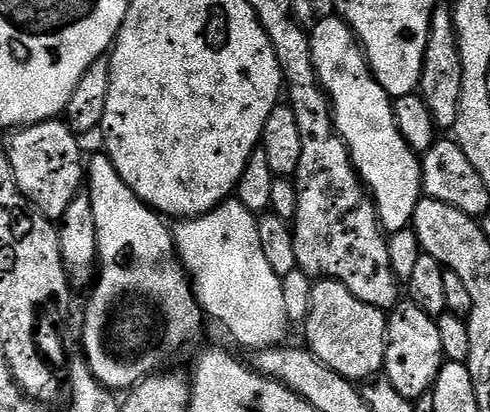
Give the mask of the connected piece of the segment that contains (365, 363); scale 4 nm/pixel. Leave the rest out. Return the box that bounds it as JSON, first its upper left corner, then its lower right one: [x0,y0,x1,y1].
[304,278,389,380]

